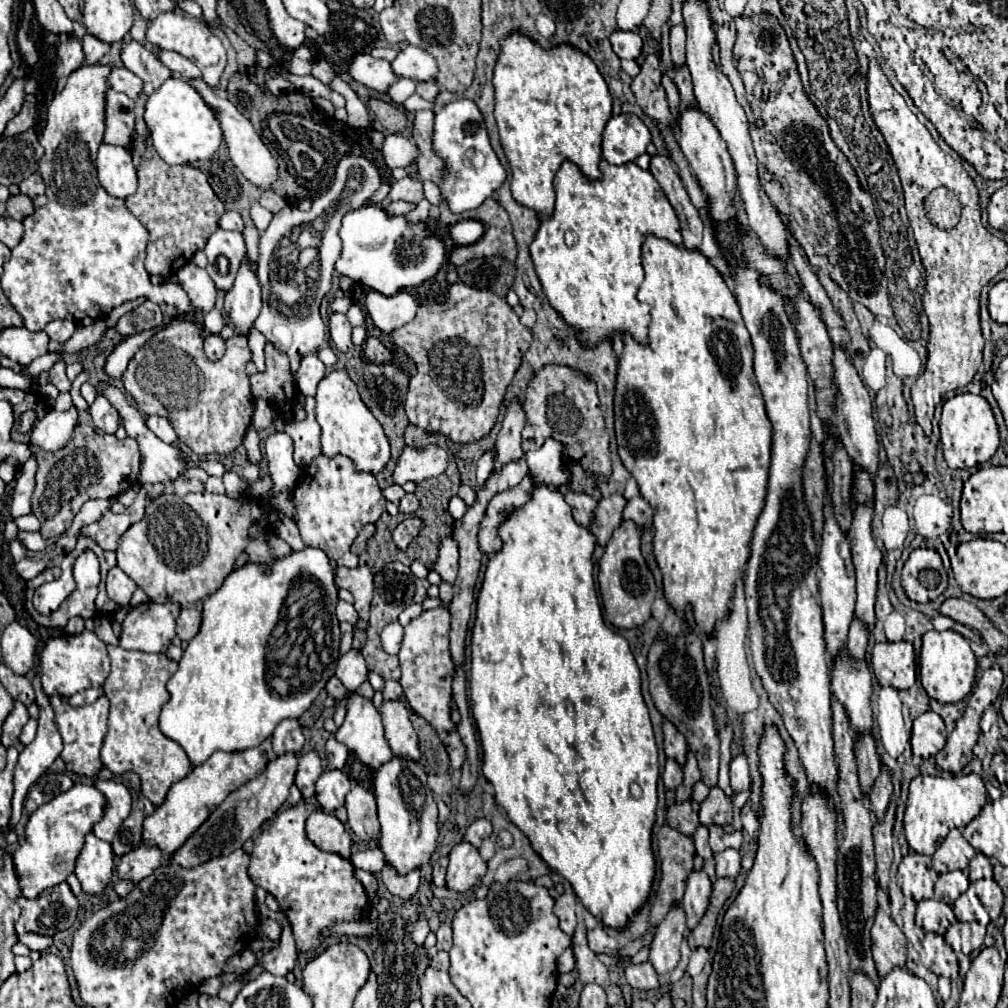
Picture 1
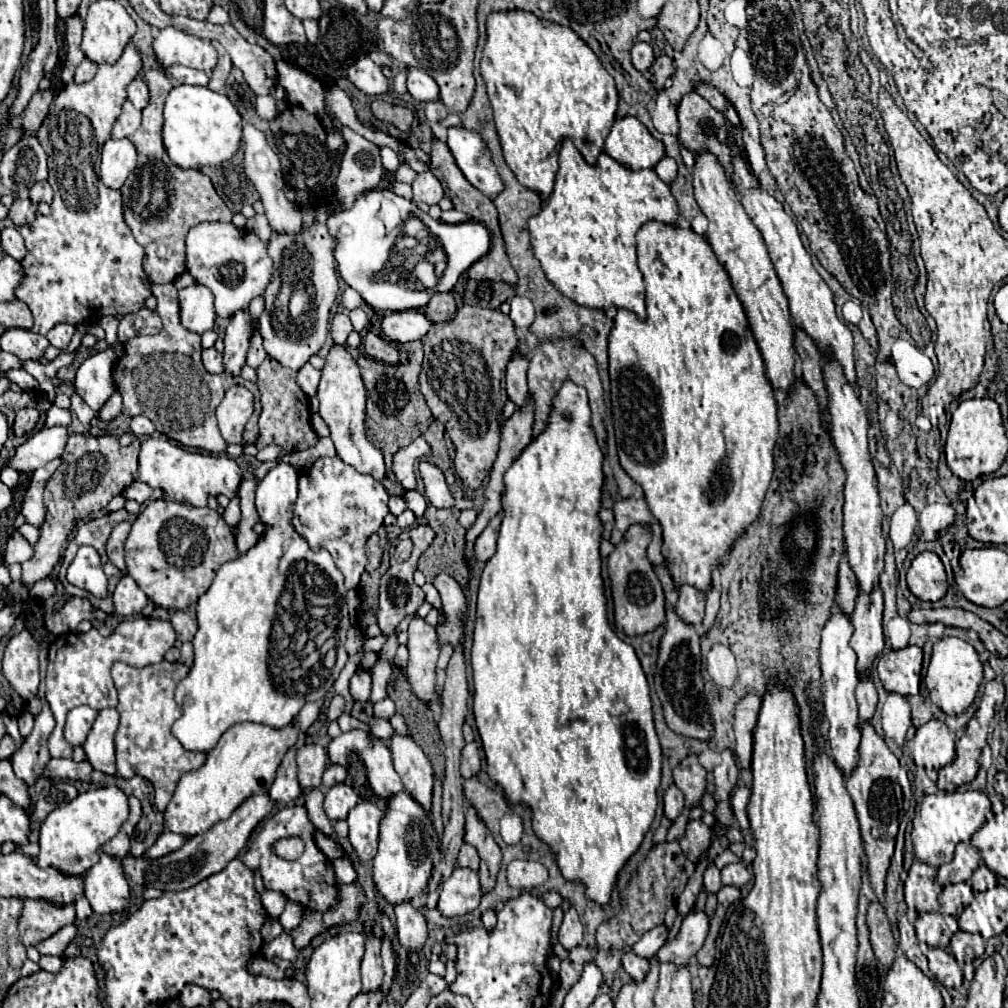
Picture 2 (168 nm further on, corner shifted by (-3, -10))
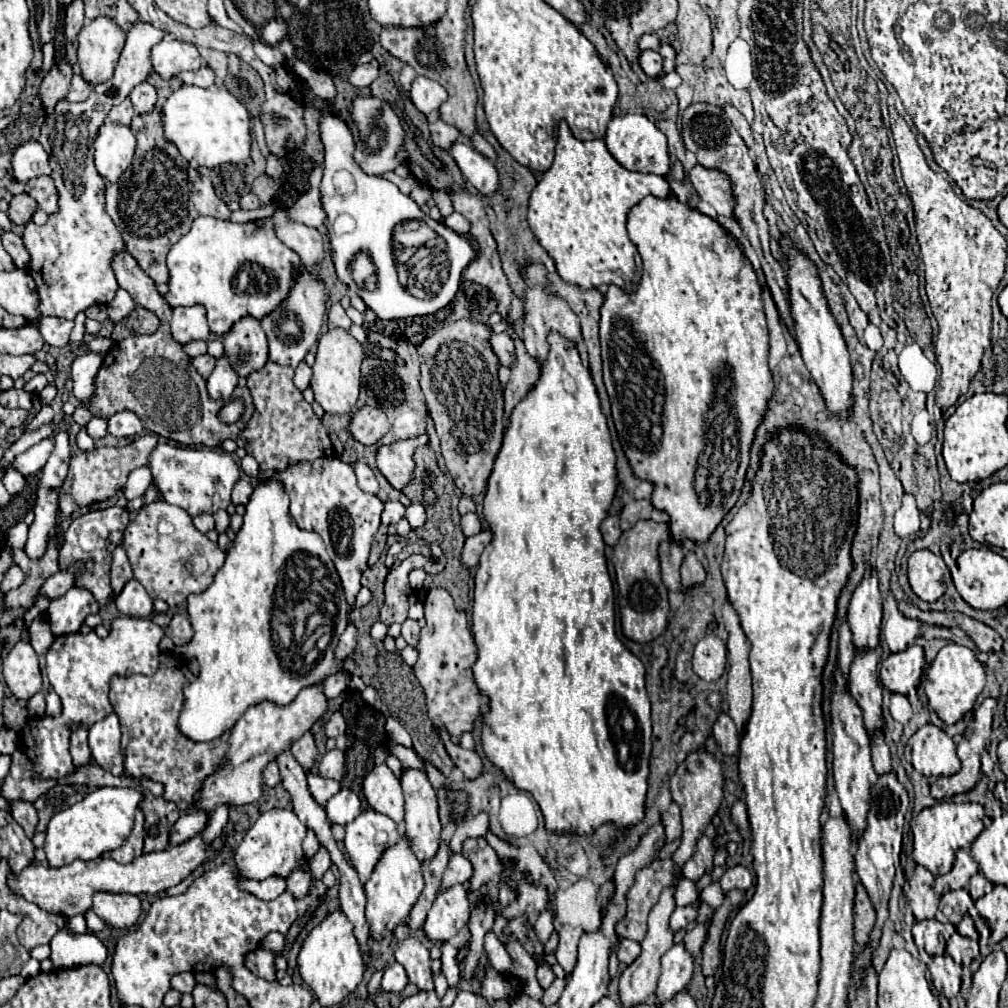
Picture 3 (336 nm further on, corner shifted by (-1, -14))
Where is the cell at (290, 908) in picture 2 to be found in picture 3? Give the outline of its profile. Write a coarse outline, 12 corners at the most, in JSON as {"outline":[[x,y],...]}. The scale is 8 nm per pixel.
{"outline":[[304,861],[288,879],[288,891],[302,899],[312,875]]}

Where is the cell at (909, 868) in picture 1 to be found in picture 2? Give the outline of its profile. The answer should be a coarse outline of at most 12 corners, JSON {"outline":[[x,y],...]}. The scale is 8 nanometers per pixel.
{"outline":[[914,861],[905,902],[918,913],[939,911],[936,869]]}

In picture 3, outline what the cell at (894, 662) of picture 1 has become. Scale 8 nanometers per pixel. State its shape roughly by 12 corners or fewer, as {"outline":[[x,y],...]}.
{"outline":[[920,645],[888,655],[880,681],[921,710],[917,689],[924,667]]}

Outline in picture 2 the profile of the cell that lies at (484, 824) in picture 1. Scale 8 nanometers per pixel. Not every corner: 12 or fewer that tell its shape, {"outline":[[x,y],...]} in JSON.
{"outline":[[472,845],[460,847],[456,865],[476,871],[480,857]]}

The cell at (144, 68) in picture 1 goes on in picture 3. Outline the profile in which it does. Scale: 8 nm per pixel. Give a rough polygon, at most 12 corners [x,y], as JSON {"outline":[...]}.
{"outline":[[158,107],[106,187],[130,255],[168,283],[166,255],[192,221],[230,209],[166,143]]}

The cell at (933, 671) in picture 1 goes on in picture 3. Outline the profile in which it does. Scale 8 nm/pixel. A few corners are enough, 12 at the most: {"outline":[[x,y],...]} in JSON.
{"outline":[[948,643],[926,673],[928,703],[946,725],[986,685],[968,647]]}

